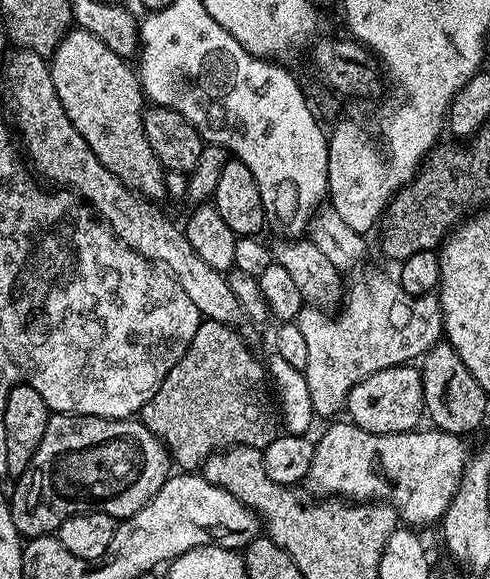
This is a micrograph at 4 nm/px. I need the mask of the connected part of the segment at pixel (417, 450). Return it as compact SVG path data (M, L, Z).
M345 422L346 424L334 424L322 437L317 437L314 445L314 457L312 458L312 466L308 470L304 484L310 487L309 495L314 498L341 498L347 502L381 502L391 504L398 511L401 523L406 526L418 526L414 524L434 524L437 525L442 519L442 515L448 510L448 506L452 502L452 498L458 493L458 485L462 482L462 474L466 471L468 463L468 451L466 452L466 440L460 436L453 436L447 432L437 430L429 430L430 432L420 432L421 430L413 430L402 433L378 434L369 432L358 427L353 422Z

